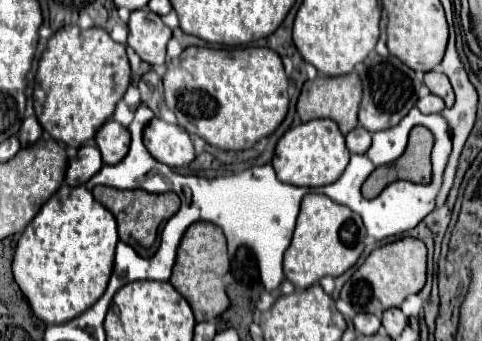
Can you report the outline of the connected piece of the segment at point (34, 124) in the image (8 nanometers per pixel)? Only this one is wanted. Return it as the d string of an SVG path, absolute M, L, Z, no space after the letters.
M30 116L30 118L26 118L26 120L22 122L22 128L20 128L18 140L20 140L22 148L24 148L24 146L34 144L34 142L40 138L40 134L42 134L42 128L40 128L36 116Z

